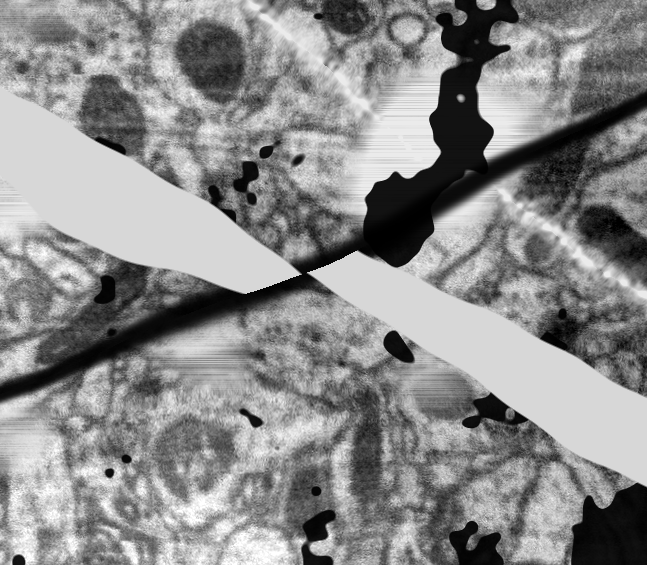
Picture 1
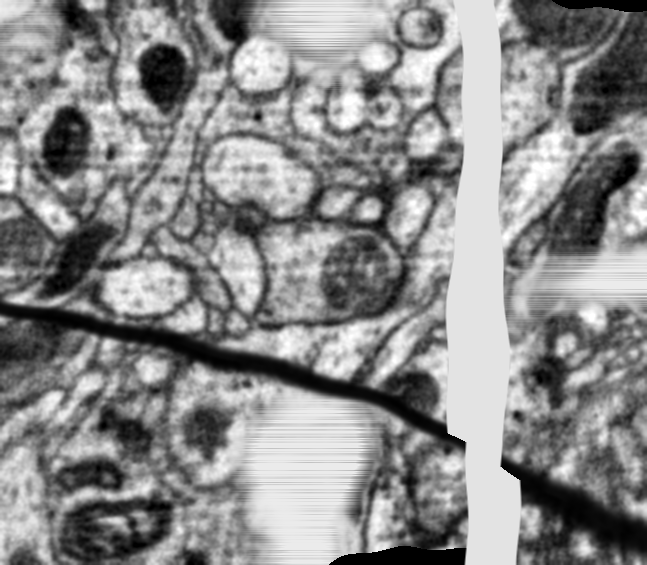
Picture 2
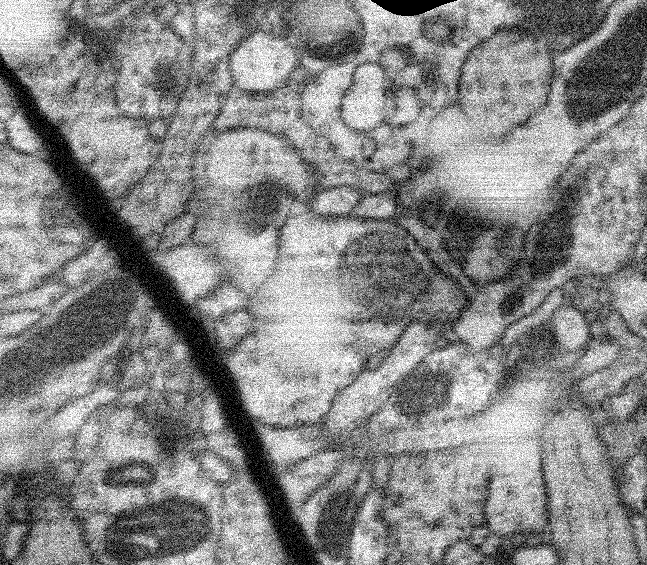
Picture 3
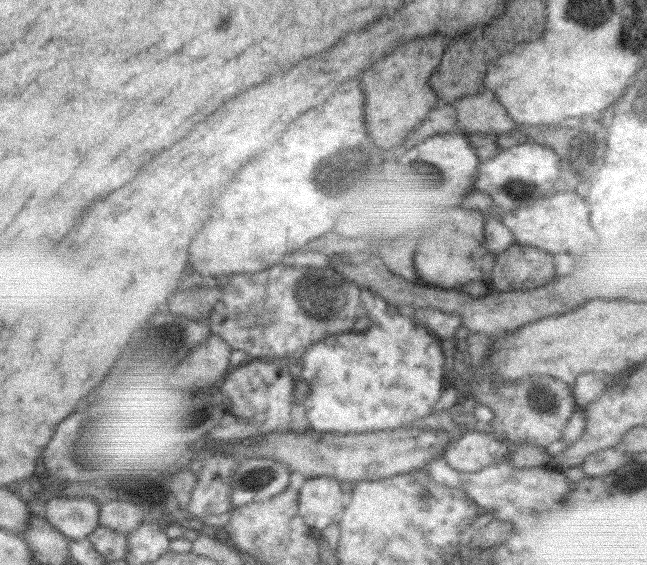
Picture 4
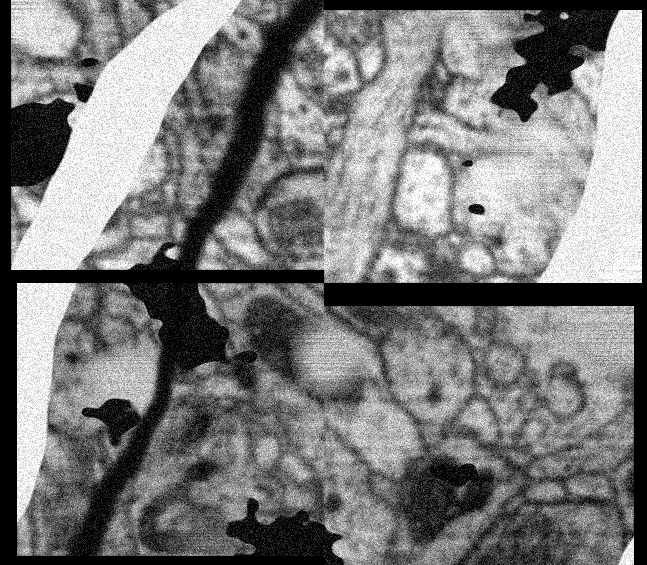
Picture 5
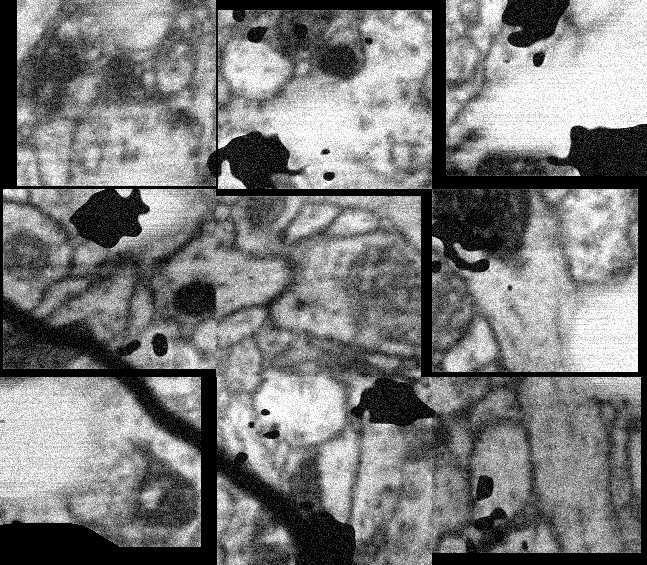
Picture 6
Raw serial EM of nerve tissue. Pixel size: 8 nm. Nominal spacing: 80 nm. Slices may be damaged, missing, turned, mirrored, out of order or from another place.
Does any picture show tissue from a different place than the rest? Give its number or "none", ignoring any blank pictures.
4

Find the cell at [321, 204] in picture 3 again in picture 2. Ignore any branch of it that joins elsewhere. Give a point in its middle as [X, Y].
[336, 202]

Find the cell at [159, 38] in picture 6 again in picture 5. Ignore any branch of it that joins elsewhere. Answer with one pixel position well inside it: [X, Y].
[238, 32]

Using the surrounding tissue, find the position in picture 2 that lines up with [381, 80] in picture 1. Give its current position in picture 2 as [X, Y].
[347, 102]

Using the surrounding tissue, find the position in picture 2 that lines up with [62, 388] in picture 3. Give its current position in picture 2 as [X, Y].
[34, 386]

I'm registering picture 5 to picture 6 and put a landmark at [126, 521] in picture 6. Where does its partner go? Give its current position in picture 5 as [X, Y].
[199, 540]

